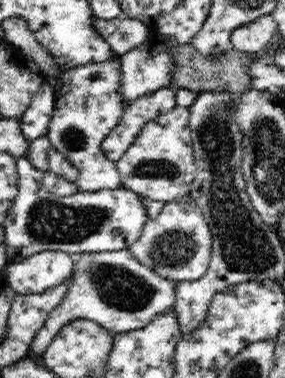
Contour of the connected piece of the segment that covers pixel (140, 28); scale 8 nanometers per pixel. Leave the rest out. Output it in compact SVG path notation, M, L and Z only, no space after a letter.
M120 16L112 19L94 17L93 24L106 42L112 45L118 55L124 55L130 49L138 47L148 39L153 26L147 25L139 19Z

